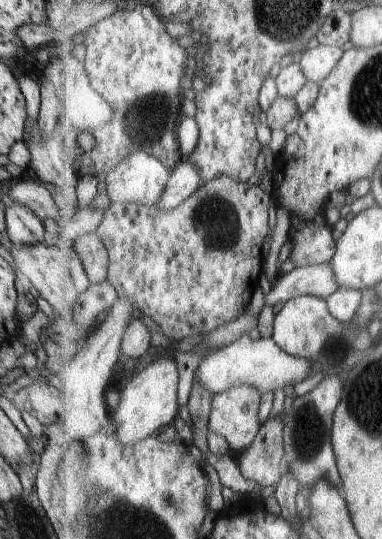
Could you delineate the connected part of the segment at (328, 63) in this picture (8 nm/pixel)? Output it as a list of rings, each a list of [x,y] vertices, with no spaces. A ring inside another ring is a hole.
[[[320,43],[317,48],[308,49],[303,54],[301,64],[310,80],[322,83],[334,73],[346,52],[341,47]]]

